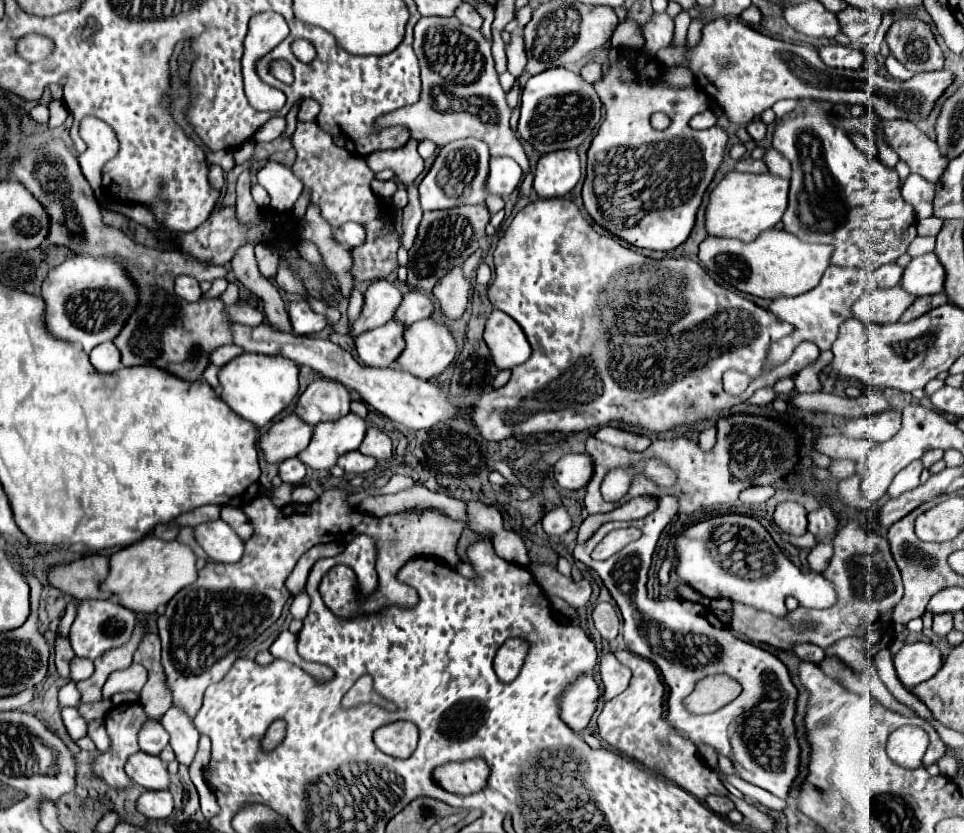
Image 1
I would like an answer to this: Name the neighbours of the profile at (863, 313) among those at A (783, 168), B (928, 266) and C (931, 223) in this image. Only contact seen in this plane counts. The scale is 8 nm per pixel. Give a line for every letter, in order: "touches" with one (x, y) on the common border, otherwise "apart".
A: apart
B: touches (906, 290)
C: apart

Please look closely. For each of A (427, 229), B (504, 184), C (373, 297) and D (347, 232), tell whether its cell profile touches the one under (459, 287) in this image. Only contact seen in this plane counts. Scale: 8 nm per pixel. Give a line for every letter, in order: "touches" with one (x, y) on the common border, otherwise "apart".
A: touches (443, 275)
B: apart
C: apart
D: apart

